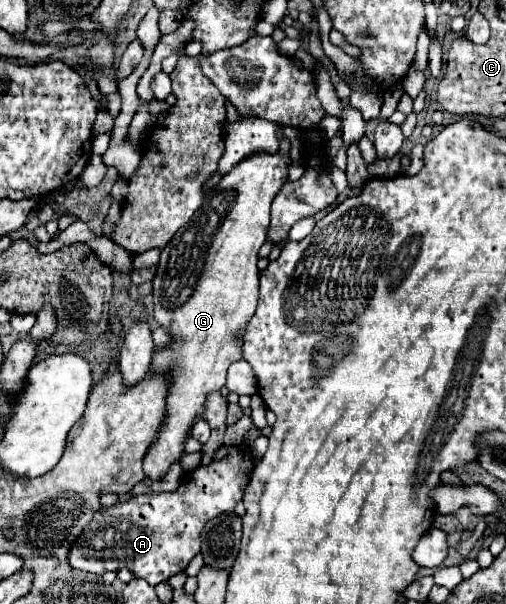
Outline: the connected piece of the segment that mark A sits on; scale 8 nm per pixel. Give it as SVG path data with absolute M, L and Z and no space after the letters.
M223 445L213 453L211 463L193 469L177 491L143 493L113 507L101 507L71 545L69 565L95 575L127 567L133 577L141 577L149 585L167 581L171 575L185 571L199 553L205 523L219 513L233 513L235 505L243 499L255 463L257 459L247 445Z

